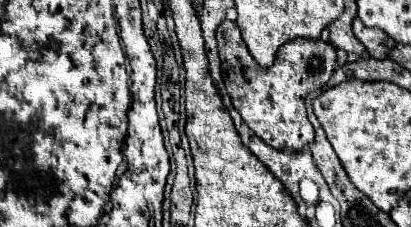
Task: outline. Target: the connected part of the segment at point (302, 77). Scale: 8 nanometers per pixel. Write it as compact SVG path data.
M223 20L217 26L217 48L221 58L223 82L233 100L235 110L243 116L245 124L269 146L277 150L299 152L315 138L313 126L307 120L305 96L315 88L321 88L333 74L337 62L337 50L321 38L295 38L283 44L271 68L257 66L249 54L239 26L231 20Z

